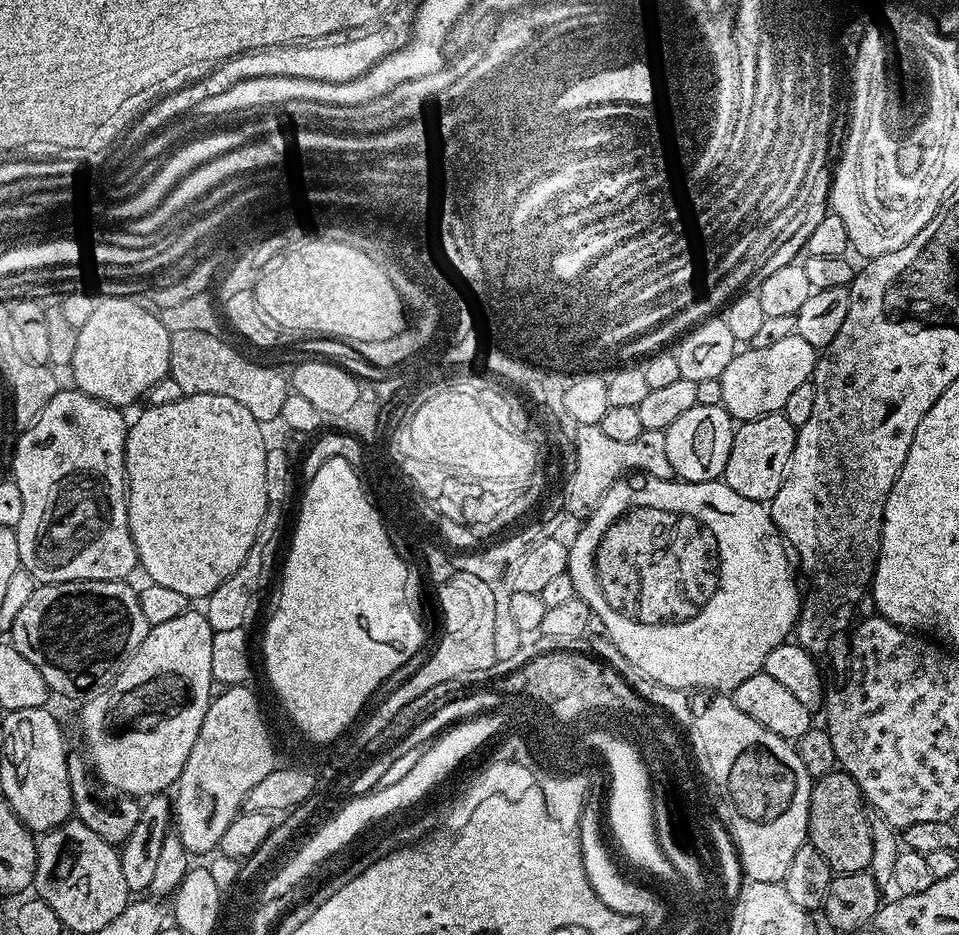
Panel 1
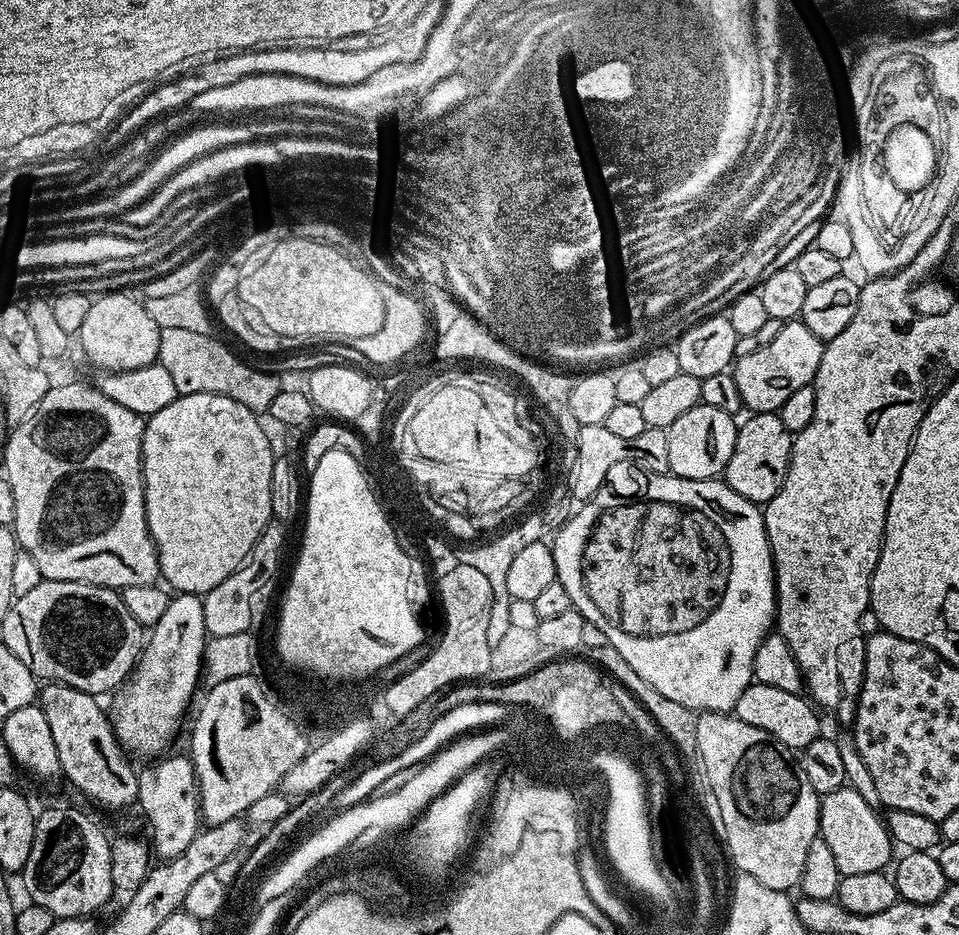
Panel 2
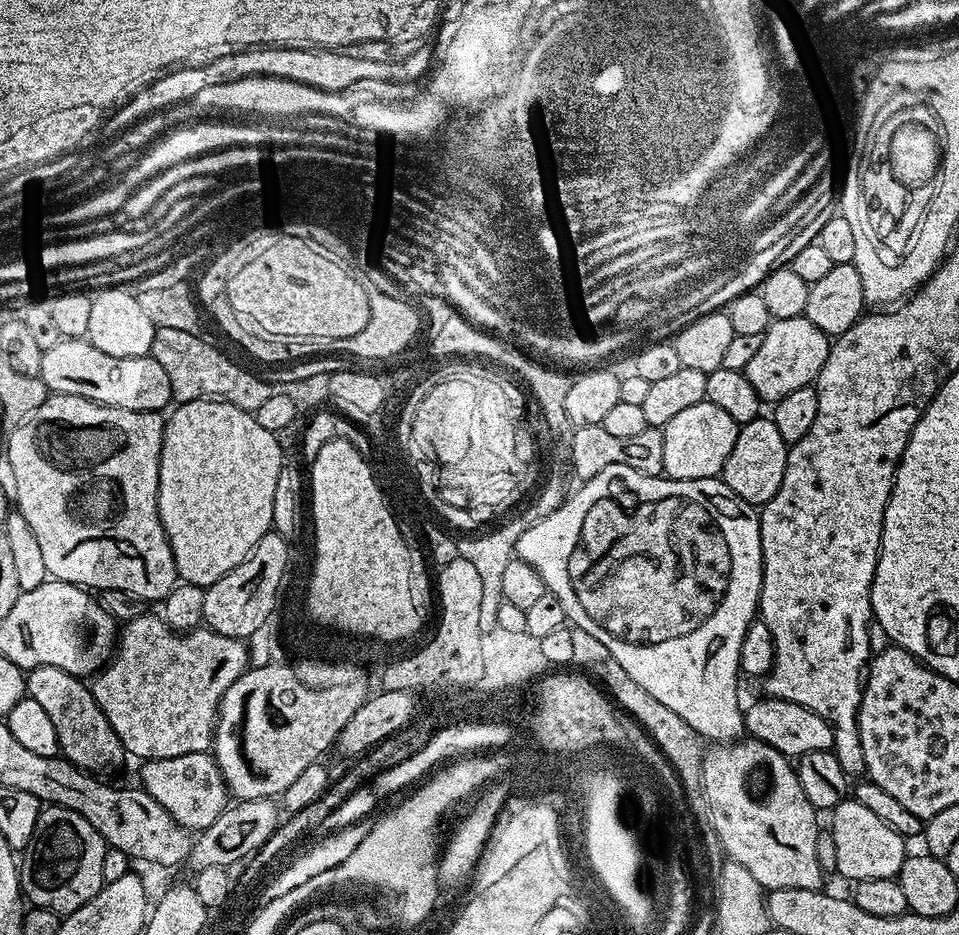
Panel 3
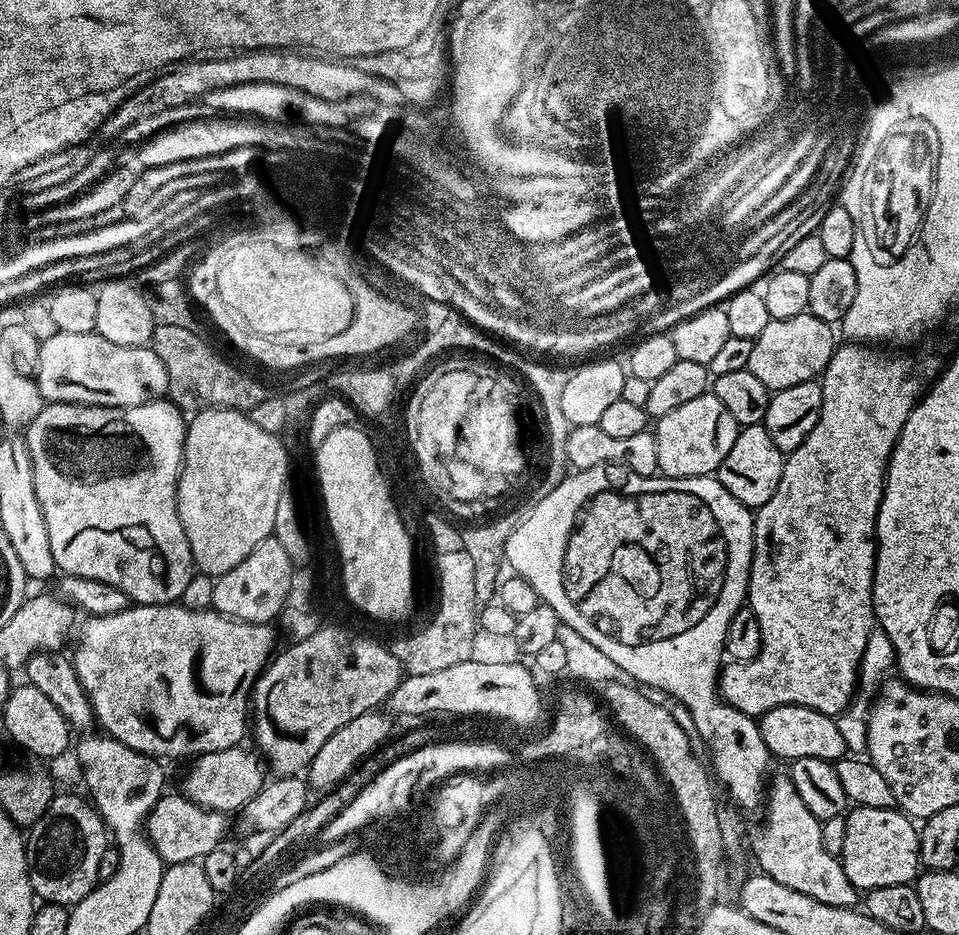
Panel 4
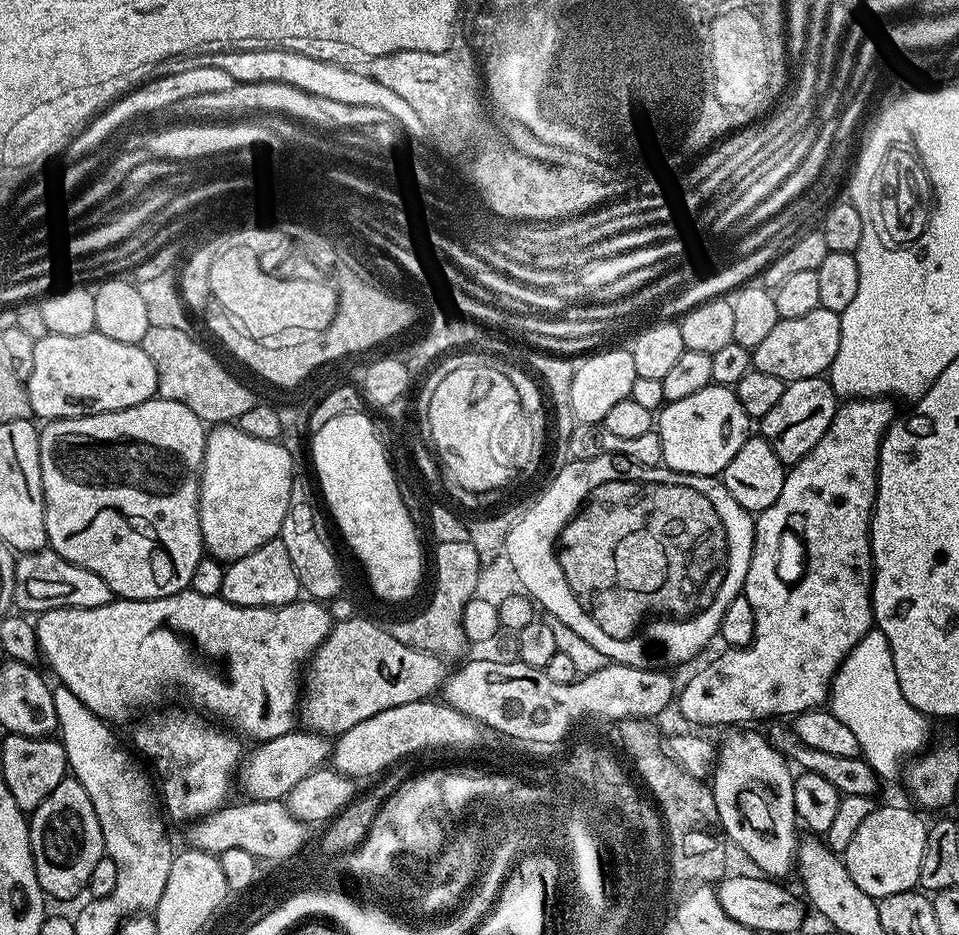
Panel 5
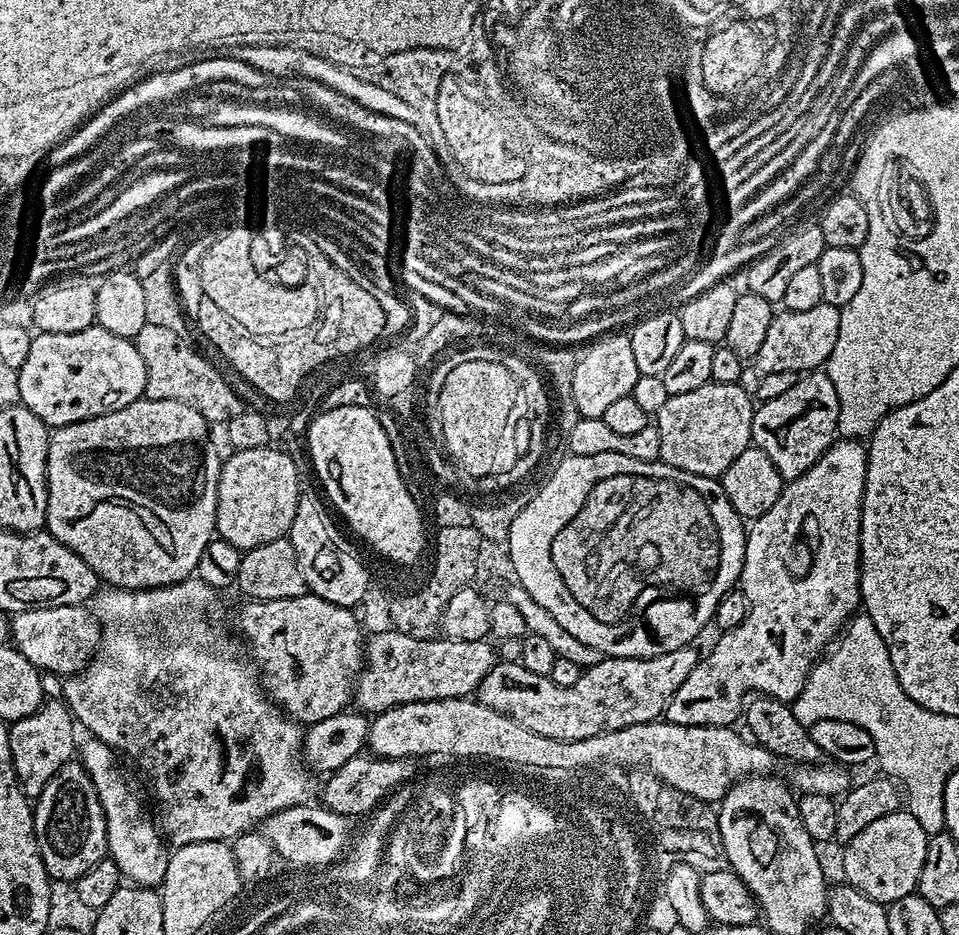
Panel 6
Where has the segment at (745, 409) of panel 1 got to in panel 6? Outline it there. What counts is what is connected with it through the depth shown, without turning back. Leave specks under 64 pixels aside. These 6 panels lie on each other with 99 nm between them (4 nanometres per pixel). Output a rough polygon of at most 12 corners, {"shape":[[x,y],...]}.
{"shape":[[840,309],[777,311],[754,357],[763,375],[823,369]]}

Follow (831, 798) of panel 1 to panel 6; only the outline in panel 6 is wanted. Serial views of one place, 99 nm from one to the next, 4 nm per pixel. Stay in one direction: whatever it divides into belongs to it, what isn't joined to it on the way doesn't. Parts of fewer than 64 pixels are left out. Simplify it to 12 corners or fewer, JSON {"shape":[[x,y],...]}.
{"shape":[[907,810],[843,849],[843,879],[885,906],[913,895],[928,838]]}

